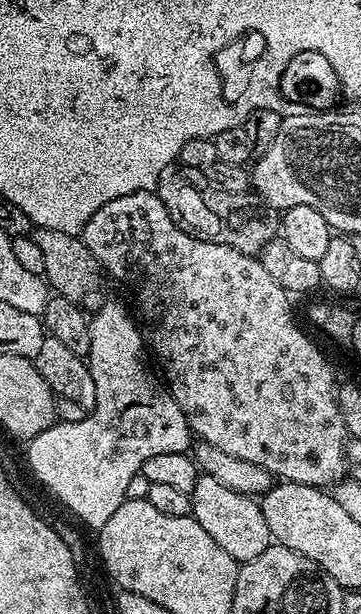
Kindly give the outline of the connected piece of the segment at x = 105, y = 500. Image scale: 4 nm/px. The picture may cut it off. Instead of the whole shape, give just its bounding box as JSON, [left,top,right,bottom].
[29,301,191,527]

